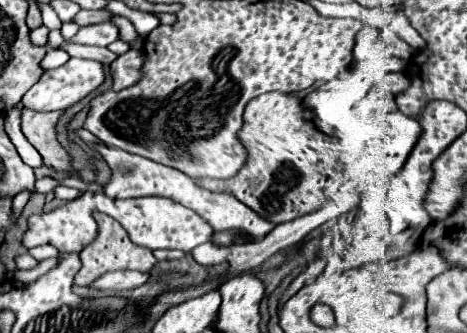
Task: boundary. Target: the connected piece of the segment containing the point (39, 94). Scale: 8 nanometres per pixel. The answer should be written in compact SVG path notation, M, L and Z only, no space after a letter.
M69 58L67 64L63 64L63 66L55 68L55 70L43 72L39 82L35 86L31 86L31 90L23 96L23 104L25 104L25 108L39 110L39 112L65 110L71 104L85 98L87 94L91 94L103 80L105 80L105 74L103 74L103 66L99 62L81 58Z

